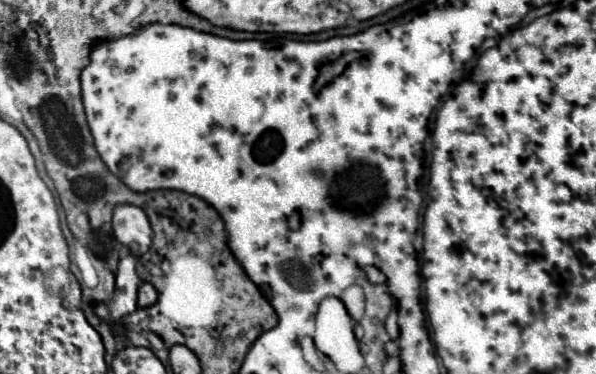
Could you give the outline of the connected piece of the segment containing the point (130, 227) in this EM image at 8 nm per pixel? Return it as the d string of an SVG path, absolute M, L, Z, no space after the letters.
M119 205L113 211L113 233L119 243L129 247L133 255L143 255L151 245L151 225L143 209L135 205Z

